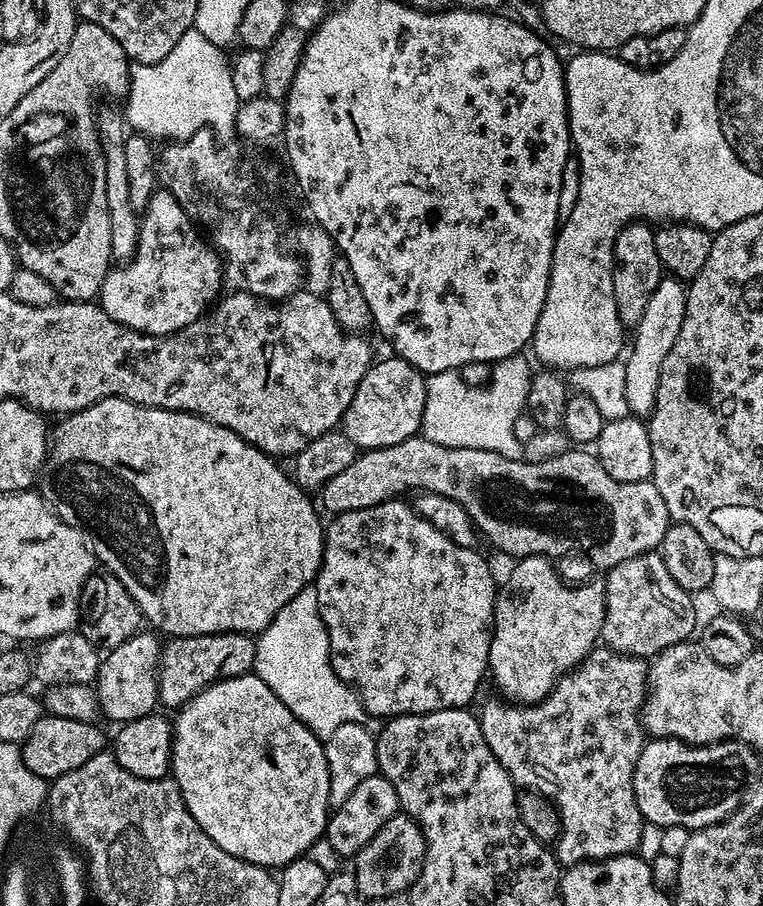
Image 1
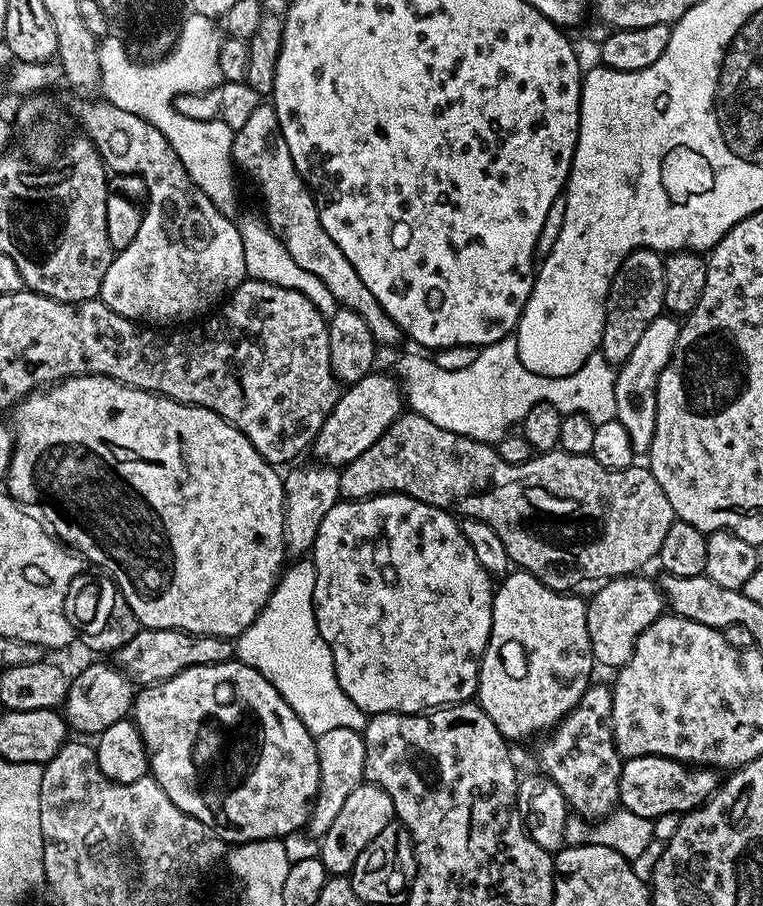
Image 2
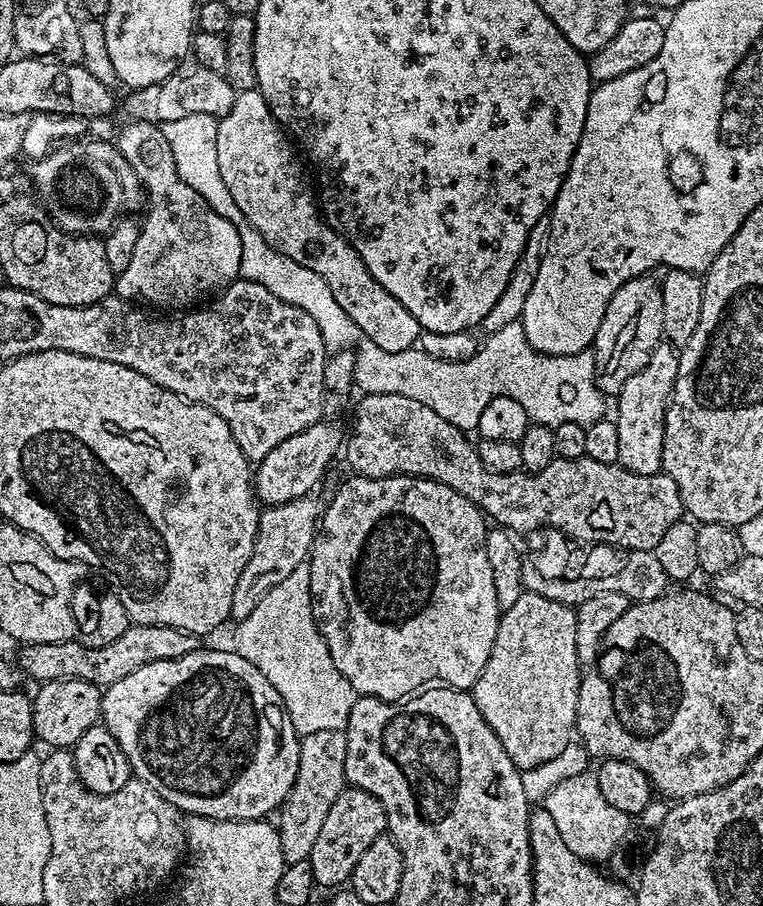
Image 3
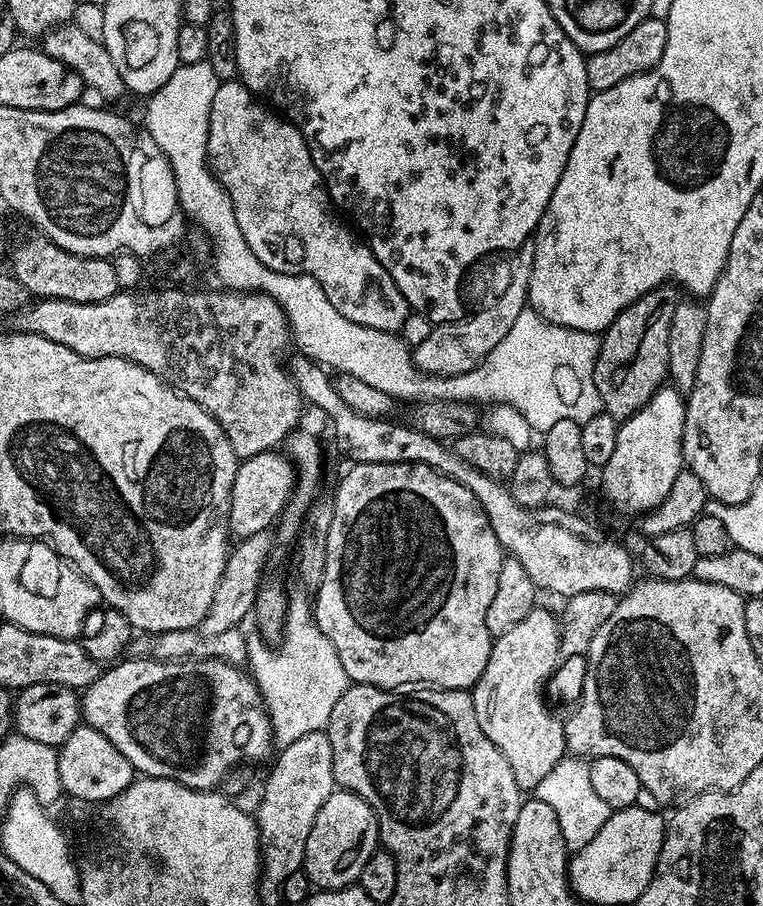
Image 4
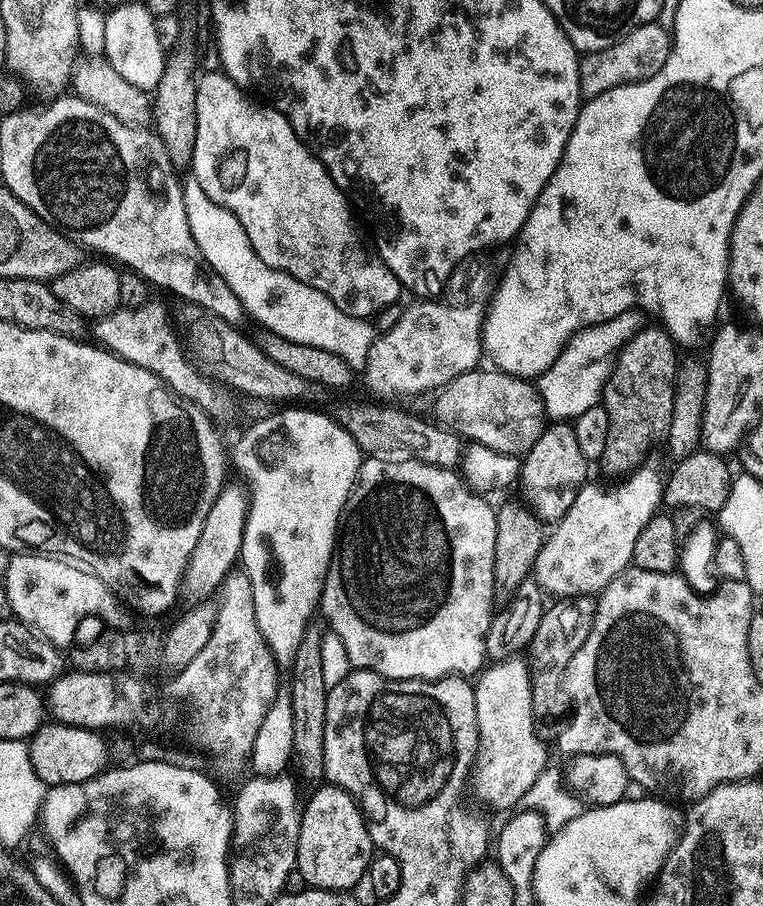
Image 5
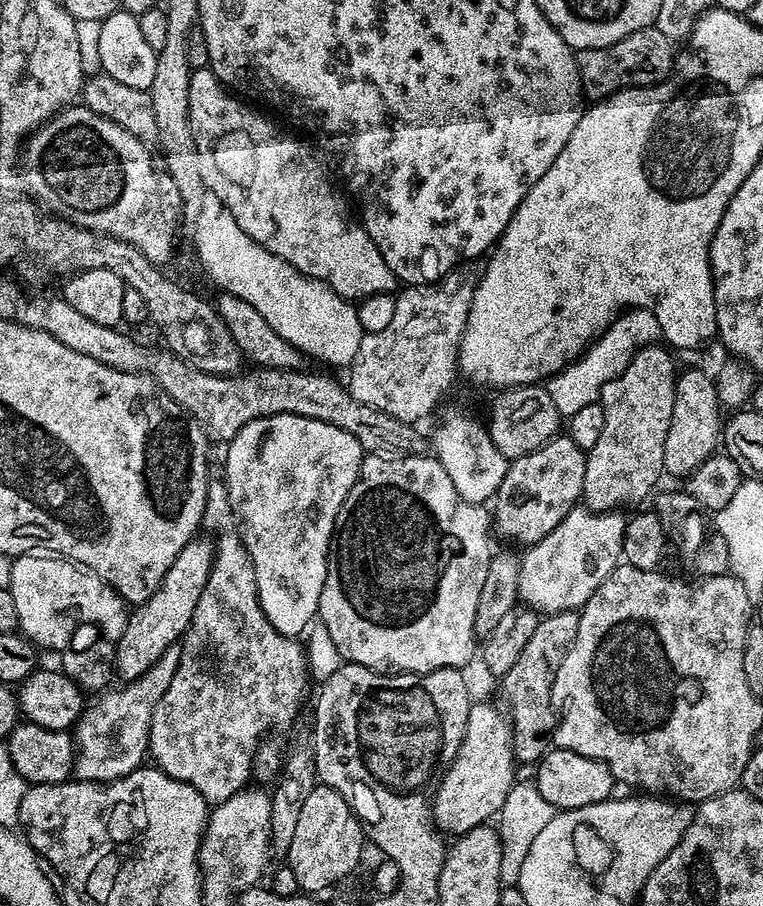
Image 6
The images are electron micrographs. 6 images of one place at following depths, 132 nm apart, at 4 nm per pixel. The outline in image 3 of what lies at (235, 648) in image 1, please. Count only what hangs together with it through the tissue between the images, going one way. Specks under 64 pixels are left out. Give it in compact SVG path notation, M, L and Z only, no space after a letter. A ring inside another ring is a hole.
M129 623L126 631L114 642L101 648L89 648L87 643L79 639L66 642L46 642L21 647L18 663L25 677L36 679L36 682L50 680L85 680L97 686L107 686L126 678L126 674L134 674L134 670L142 670L150 662L162 662L182 658L201 647L201 637L193 632L184 632L174 626L161 624Z

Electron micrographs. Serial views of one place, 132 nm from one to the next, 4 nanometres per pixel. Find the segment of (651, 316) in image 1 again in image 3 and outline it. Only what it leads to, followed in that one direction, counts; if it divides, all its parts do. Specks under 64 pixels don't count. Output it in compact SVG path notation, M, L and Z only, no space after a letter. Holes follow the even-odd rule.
M667 342L660 343L654 350L654 354L650 354L650 362L646 362L646 366L642 366L642 370L638 370L638 374L634 374L634 378L626 378L626 386L622 386L622 390L618 394L617 400L620 401L617 402L616 413L614 413L618 426L618 463L627 472L635 472L637 476L654 476L664 467L662 462L664 415L672 395L674 378L678 378L679 361L680 353L673 345Z

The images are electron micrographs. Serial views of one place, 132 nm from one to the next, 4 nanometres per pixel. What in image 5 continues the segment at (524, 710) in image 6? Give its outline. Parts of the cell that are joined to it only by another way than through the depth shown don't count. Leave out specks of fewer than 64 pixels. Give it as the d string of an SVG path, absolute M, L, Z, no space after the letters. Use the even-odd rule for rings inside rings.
M570 596L549 603L542 614L542 622L538 622L538 630L534 630L534 638L526 647L528 672L532 675L532 706L533 709L548 708L556 700L556 691L561 691L564 676L570 666L570 658L582 650L582 642L590 638L590 630L594 626L594 614L597 601L592 596Z

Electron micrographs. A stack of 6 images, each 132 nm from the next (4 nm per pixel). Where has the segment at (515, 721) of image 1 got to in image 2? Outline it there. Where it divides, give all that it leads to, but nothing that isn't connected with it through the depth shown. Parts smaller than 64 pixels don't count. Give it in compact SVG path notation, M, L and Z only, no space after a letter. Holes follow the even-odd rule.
M593 683L582 694L573 712L567 712L563 720L543 737L540 749L534 752L538 768L543 775L550 777L560 788L567 800L569 809L577 817L589 822L609 817L620 802L620 766L622 757L612 733L612 690L606 683Z

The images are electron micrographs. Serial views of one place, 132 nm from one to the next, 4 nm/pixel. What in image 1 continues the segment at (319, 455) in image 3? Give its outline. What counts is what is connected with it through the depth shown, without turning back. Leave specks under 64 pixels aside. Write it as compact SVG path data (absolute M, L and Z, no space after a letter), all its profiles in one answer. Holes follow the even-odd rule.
M388 354L385 360L377 359L358 382L354 402L344 411L342 431L349 444L360 450L385 448L417 435L424 420L427 385L425 373L399 356Z

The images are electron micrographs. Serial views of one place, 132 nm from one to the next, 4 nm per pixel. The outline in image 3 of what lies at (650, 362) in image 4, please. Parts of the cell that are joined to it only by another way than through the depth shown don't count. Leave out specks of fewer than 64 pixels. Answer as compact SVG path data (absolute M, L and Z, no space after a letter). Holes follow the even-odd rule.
M645 274L630 278L610 298L606 314L602 314L602 326L598 326L598 334L592 339L591 354L596 363L596 386L605 394L619 394L626 386L626 378L634 378L664 340L662 290L660 280L654 277Z

